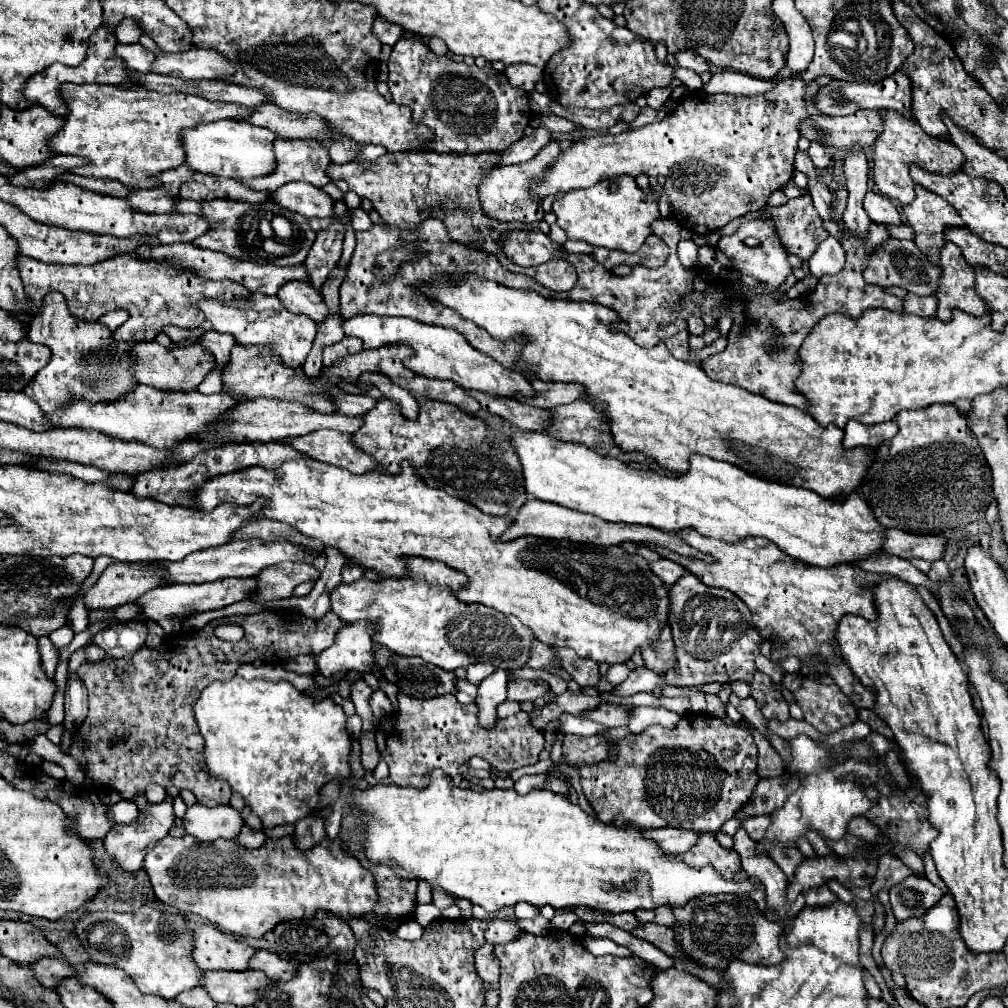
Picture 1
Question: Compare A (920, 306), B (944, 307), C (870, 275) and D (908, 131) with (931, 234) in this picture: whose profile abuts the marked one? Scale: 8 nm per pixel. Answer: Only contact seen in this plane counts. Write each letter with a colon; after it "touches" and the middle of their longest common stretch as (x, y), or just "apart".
A: apart
B: touches (939, 252)
C: touches (924, 253)
D: touches (913, 196)

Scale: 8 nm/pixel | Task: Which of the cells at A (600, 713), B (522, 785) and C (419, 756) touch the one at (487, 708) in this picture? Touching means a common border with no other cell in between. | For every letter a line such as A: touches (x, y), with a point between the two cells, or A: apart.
A: apart
B: apart
C: touches (479, 719)

